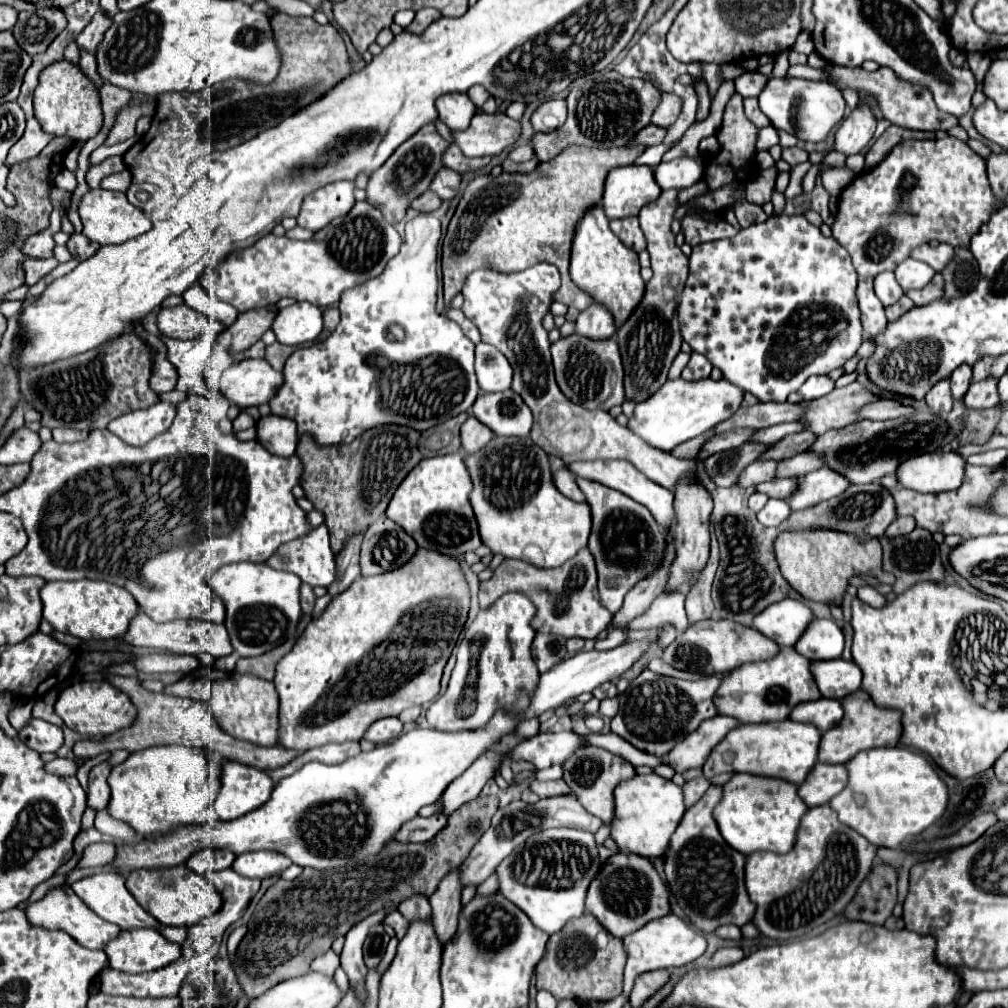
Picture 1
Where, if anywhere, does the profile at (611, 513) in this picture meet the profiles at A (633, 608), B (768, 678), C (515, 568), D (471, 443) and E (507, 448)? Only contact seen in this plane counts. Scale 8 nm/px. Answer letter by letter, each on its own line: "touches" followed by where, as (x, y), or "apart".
A: touches (646, 577)
B: apart
C: touches (597, 582)
D: apart
E: touches (591, 521)

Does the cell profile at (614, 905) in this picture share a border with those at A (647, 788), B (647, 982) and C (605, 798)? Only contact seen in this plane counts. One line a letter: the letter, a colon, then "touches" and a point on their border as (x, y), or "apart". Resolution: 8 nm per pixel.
A: touches (635, 853)
B: apart
C: apart

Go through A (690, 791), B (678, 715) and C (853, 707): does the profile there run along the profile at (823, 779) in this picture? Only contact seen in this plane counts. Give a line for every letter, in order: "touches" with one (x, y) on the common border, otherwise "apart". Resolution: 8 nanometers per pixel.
A: apart
B: apart
C: touches (831, 763)

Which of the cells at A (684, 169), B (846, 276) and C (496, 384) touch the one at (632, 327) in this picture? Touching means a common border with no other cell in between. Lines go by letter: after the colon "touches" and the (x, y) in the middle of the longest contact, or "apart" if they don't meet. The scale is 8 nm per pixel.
A: touches (670, 188)
B: touches (680, 300)
C: apart

